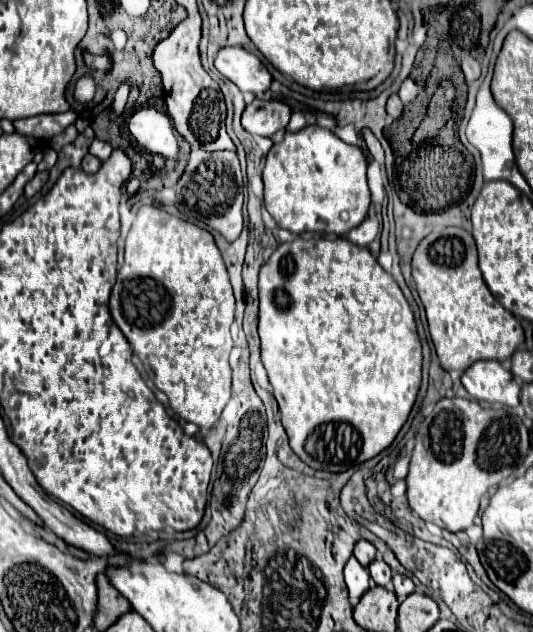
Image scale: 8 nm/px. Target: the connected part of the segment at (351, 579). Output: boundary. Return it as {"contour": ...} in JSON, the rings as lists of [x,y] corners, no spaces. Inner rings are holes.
{"contour":[[[352,555],[344,567],[344,579],[346,579],[346,585],[348,585],[348,591],[350,591],[350,603],[352,607],[360,601],[362,593],[366,593],[366,589],[370,589],[370,575],[368,575],[368,569],[362,567],[358,563],[358,559]]]}

